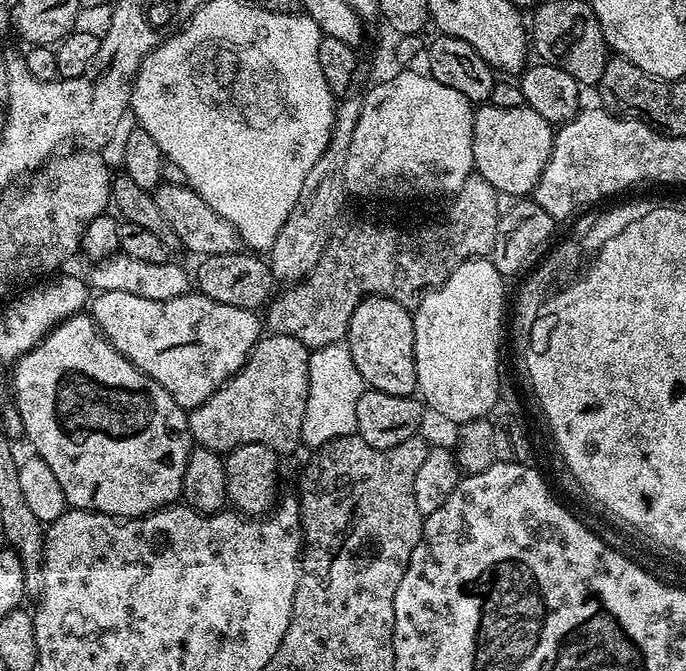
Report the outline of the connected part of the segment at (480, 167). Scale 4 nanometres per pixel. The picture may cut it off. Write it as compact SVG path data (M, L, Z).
M484 102L472 118L472 162L475 171L497 193L524 198L535 189L552 153L553 125L530 107L495 108Z

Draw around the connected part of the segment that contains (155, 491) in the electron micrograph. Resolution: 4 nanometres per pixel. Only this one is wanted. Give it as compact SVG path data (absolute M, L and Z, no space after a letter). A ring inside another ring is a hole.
M72 315L67 320L58 324L51 332L44 337L35 348L29 350L14 364L16 373L12 376L12 392L16 395L14 407L21 418L23 435L28 435L28 440L33 444L35 455L54 470L54 478L62 485L64 496L68 499L69 505L76 510L87 510L89 512L102 512L105 516L117 518L139 518L148 515L149 512L158 512L162 508L175 505L181 499L184 490L184 475L186 474L186 462L191 454L194 441L188 429L188 412L158 386L142 370L138 370L127 358L109 342L96 323L92 321L91 315Z

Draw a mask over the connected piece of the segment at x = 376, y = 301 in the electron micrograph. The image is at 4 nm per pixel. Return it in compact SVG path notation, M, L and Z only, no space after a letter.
M368 296L354 310L348 323L346 343L354 358L354 366L358 366L358 374L362 374L368 388L382 390L382 394L398 394L399 396L410 396L417 391L412 317L413 313L409 309L403 308L398 302L385 296Z

